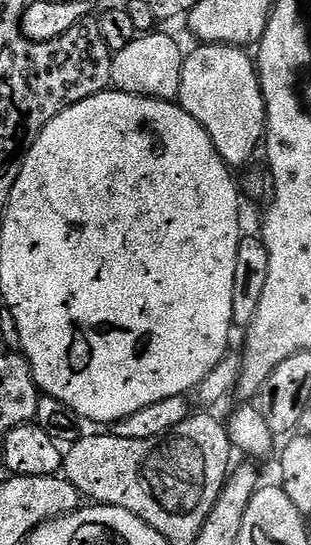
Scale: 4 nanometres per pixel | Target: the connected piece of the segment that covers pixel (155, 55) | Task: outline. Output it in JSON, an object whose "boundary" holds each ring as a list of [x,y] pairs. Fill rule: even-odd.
{"boundary":[[[160,31],[135,36],[123,50],[115,52],[110,62],[110,85],[117,92],[137,97],[154,97],[157,101],[174,101],[180,91],[184,49]]]}

